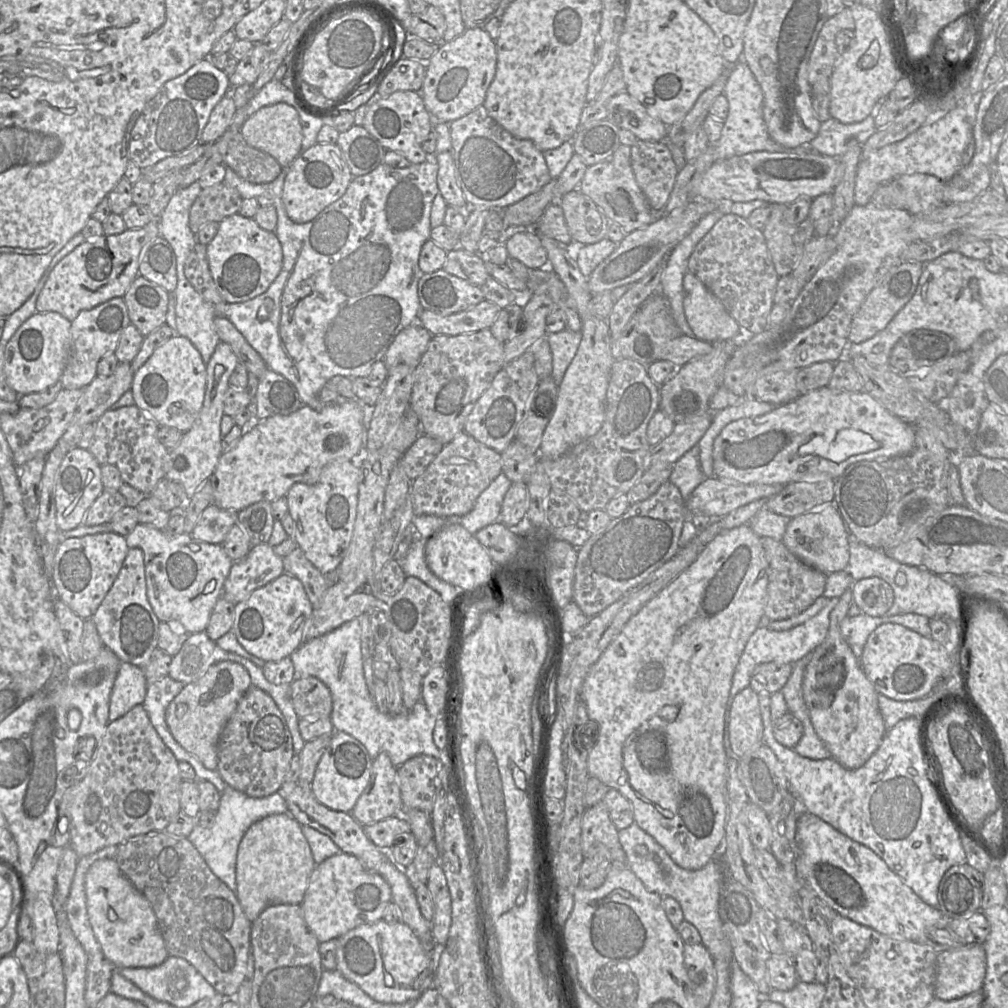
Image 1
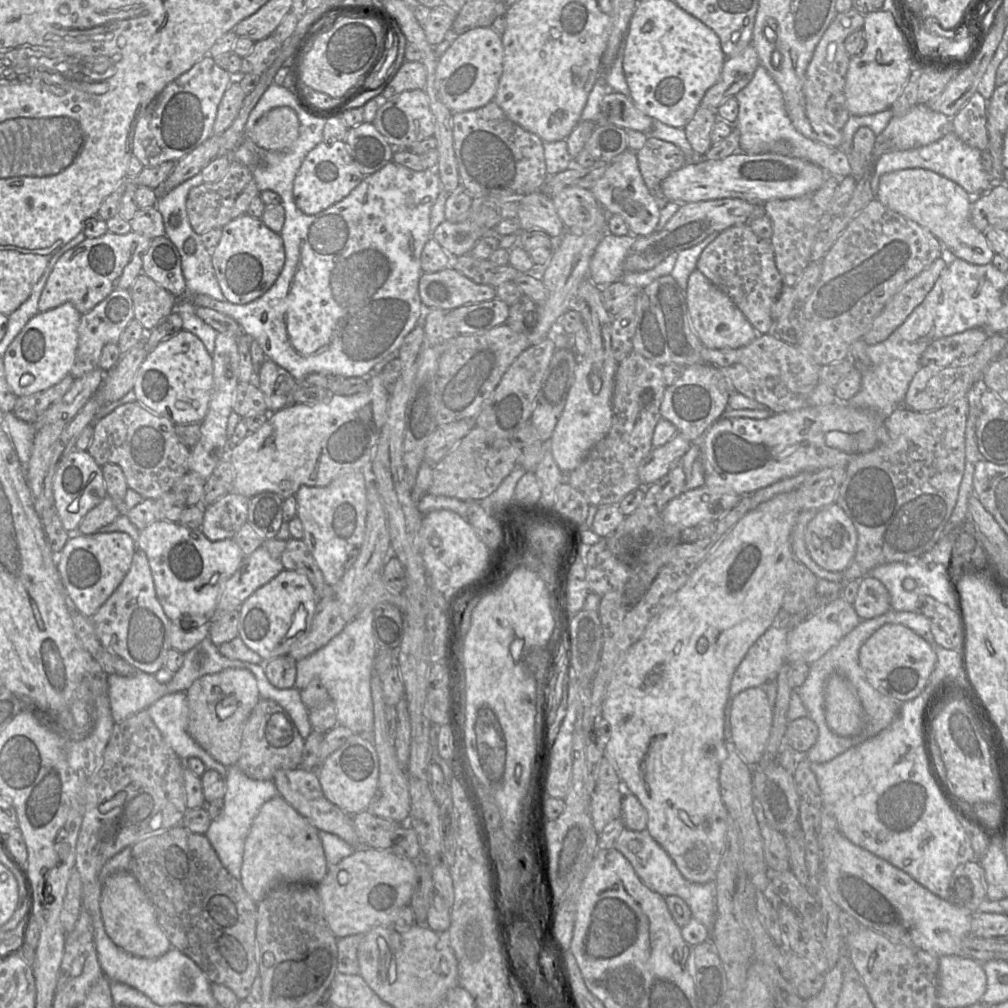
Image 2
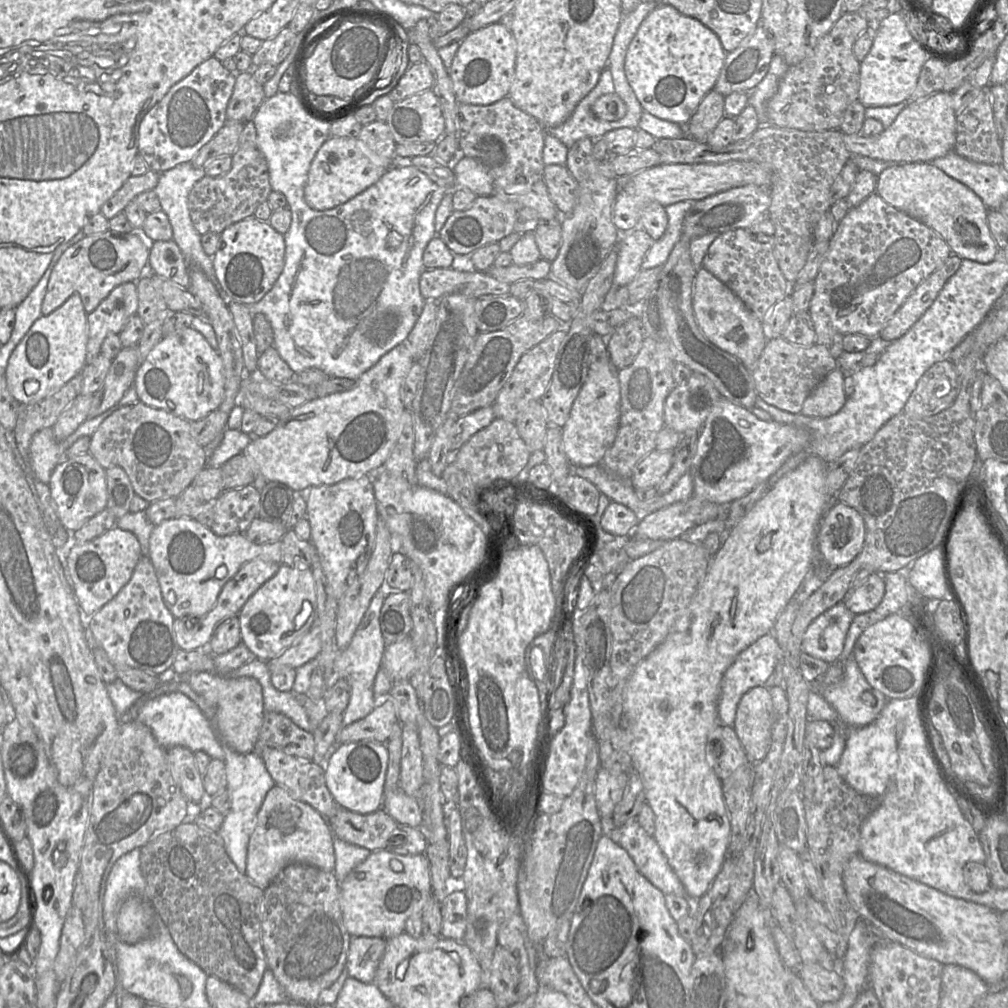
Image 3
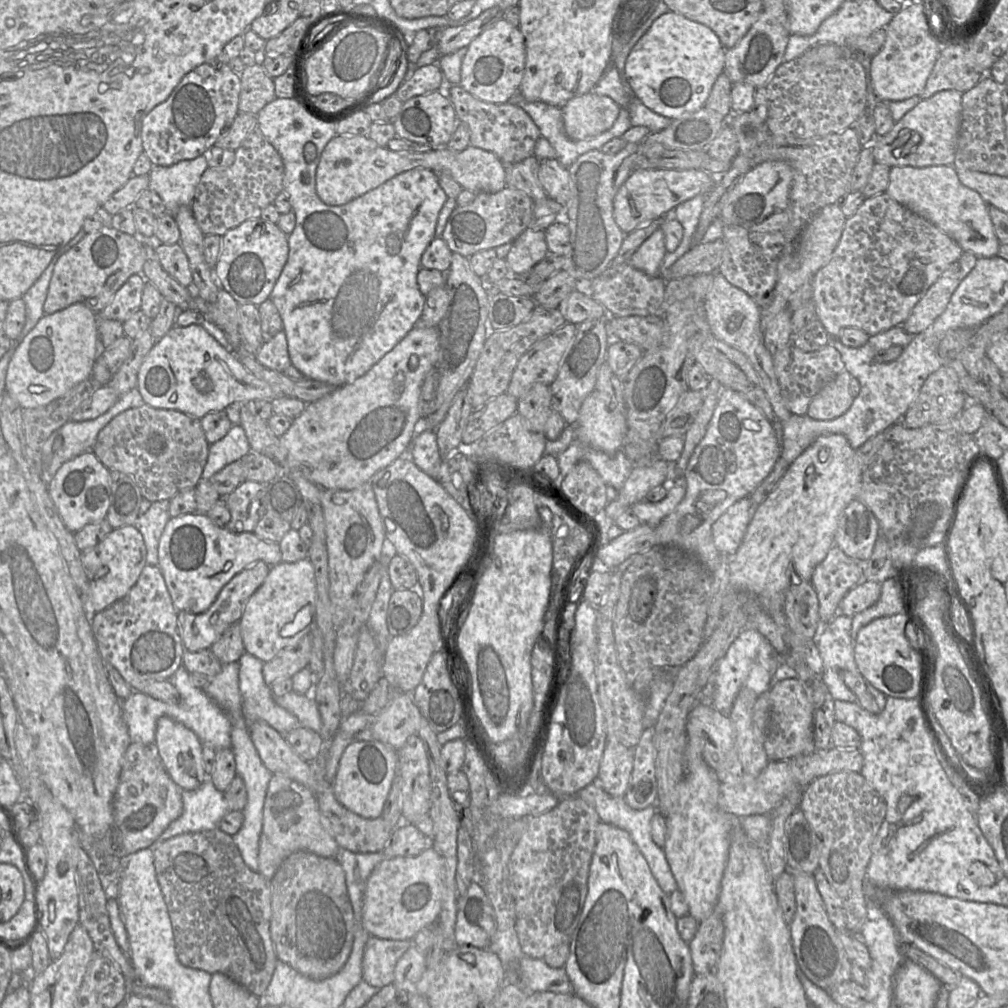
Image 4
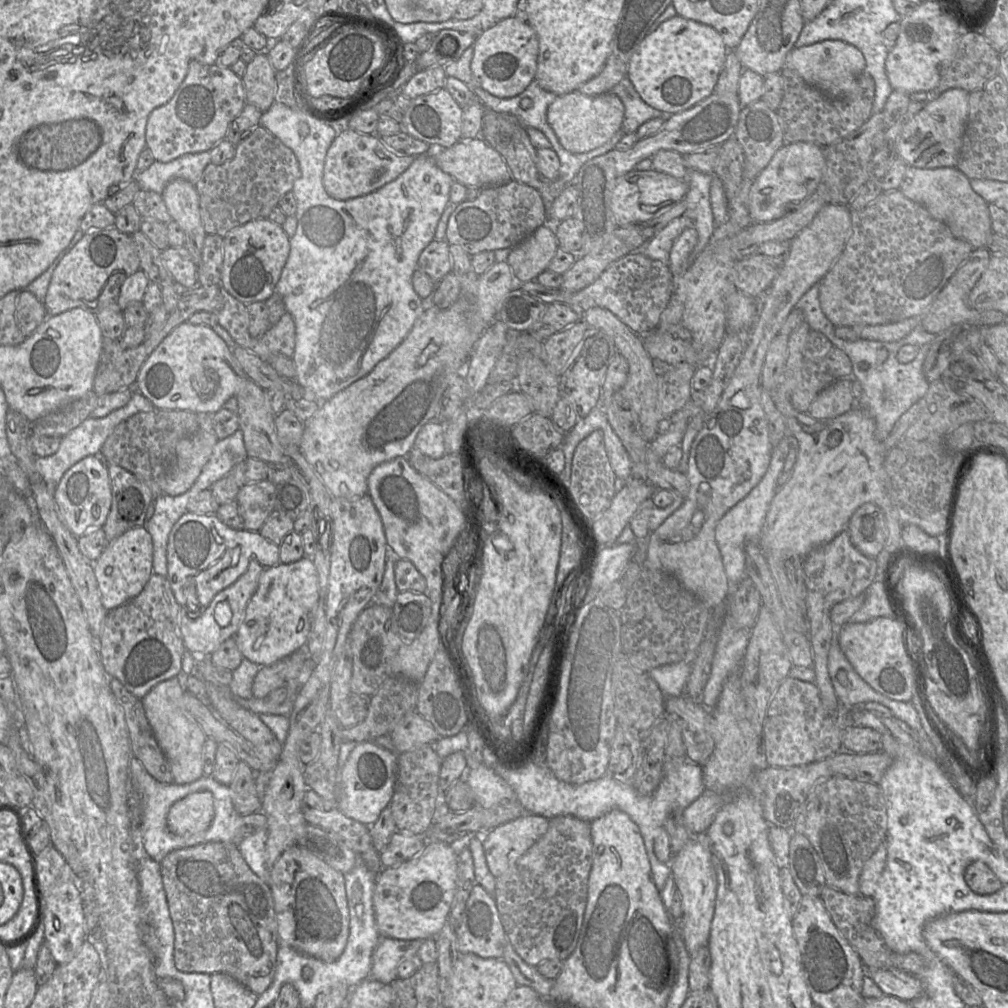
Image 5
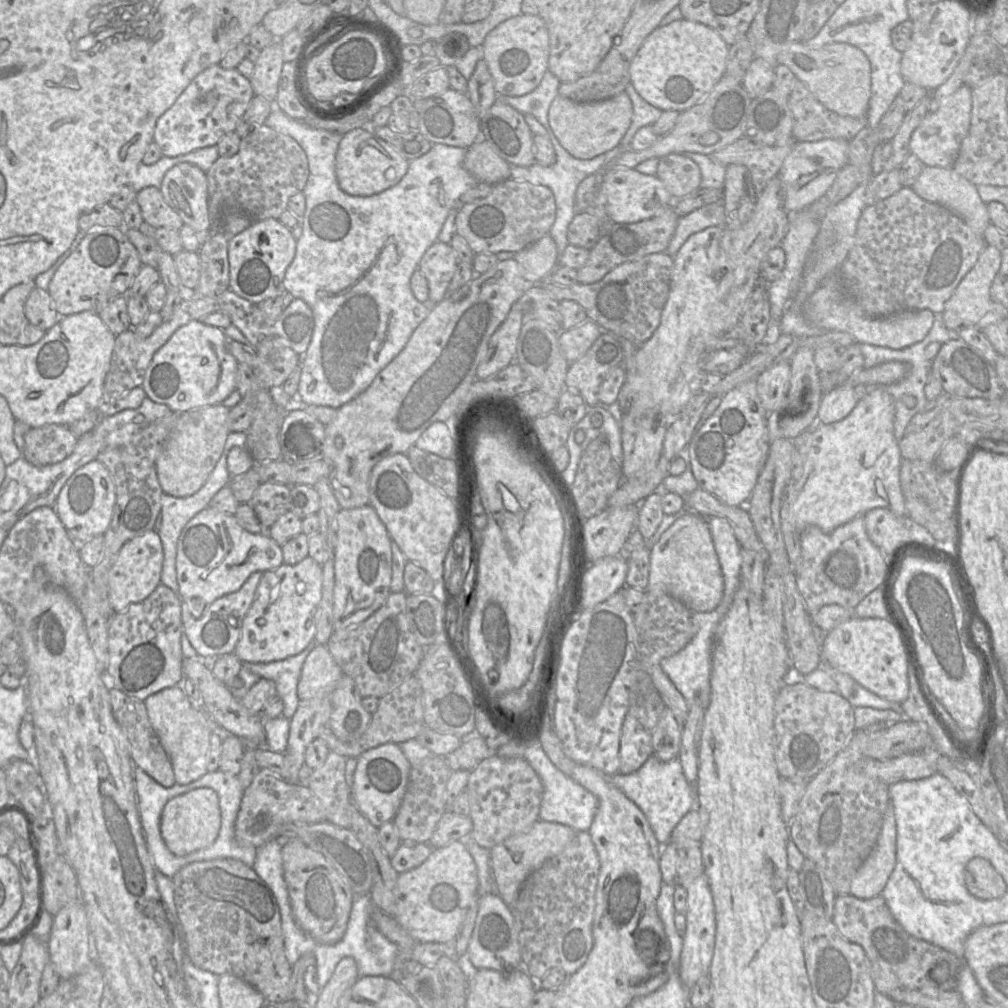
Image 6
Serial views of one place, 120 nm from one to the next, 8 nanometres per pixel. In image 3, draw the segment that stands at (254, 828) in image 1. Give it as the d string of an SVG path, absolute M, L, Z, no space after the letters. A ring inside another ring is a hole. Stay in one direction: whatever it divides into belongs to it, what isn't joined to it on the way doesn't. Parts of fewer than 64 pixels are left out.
M274 785L266 794L249 839L245 875L255 886L265 891L291 863L307 864L325 872L333 872L333 840L333 831L324 816L309 804L294 799L283 787Z

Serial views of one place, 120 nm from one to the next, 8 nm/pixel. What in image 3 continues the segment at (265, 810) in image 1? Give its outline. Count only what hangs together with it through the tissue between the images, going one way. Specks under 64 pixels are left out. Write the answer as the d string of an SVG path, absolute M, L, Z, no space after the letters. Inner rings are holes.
M221 742L225 752L225 766L227 775L227 787L231 796L231 807L224 815L224 821L217 832L223 839L226 852L237 870L245 874L247 864L247 850L250 836L256 824L258 812L268 791L276 785L264 765L260 754L252 751L241 754L231 749L227 743Z

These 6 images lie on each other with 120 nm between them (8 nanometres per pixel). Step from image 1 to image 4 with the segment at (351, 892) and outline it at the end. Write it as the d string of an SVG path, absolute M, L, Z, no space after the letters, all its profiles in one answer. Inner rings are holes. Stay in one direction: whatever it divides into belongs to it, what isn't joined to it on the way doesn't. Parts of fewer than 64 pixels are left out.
M433 847L424 850L417 856L409 856L409 857L397 856L393 858L383 858L382 861L374 868L374 870L370 874L364 892L363 906L362 906L362 925L364 929L368 932L368 934L370 934L370 936L376 936L378 938L387 940L411 940L419 930L435 923L438 919L441 909L442 866L443 866L442 858Z

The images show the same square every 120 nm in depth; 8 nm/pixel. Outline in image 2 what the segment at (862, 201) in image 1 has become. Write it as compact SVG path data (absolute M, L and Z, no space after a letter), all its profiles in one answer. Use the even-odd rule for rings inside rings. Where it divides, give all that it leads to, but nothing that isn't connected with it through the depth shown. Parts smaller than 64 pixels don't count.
M950 132L931 144L909 150L892 150L875 157L870 164L870 186L876 195L879 179L882 175L903 169L922 168L955 182L972 197L980 197L995 184L992 183L992 177L984 169L981 159L980 150L966 145L954 132Z

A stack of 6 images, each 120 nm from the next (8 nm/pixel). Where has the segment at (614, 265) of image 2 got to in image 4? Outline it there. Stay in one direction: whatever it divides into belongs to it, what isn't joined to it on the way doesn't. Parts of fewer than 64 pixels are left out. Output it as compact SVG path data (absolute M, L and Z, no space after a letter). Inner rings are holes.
M659 227L634 252L628 264L649 276L657 276L666 253L665 234Z

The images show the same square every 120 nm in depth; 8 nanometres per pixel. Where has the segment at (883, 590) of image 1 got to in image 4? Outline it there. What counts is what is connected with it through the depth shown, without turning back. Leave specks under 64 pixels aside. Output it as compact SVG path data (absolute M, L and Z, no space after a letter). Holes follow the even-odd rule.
M862 580L851 588L838 605L838 614L852 617L877 602L881 594L881 583Z

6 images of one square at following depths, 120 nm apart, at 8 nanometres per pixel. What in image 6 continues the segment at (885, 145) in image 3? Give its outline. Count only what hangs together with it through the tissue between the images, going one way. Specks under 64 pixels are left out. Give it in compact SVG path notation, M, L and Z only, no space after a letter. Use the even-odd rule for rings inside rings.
M962 85L954 93L942 99L937 111L927 113L914 130L909 142L910 153L916 155L925 166L952 167L962 140L970 128L972 109L972 89Z

